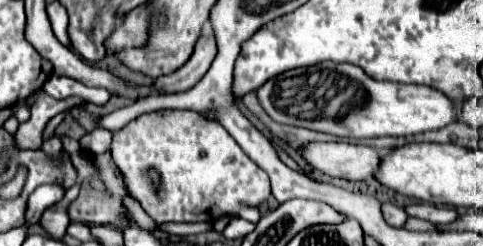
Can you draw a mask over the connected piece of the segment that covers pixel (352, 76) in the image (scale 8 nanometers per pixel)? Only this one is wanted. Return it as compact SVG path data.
M324 61L312 67L298 67L268 79L256 91L262 109L282 125L306 127L338 137L406 137L440 129L458 121L458 105L432 87L400 85L392 81L376 81L360 67L350 63Z

